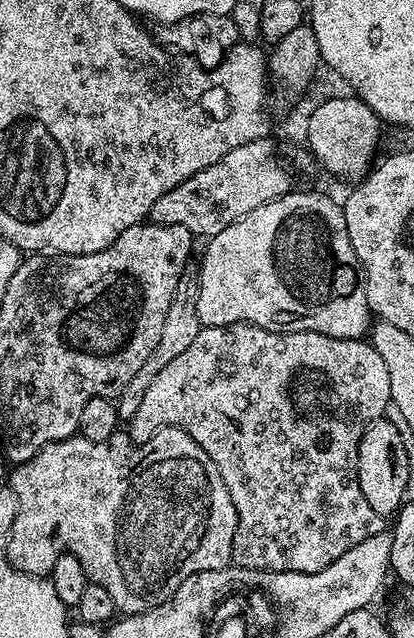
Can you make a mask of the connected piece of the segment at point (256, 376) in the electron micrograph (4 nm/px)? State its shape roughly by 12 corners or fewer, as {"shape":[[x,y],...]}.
{"shape":[[205,326],[129,420],[176,426],[234,565],[321,572],[385,528],[363,338]]}

